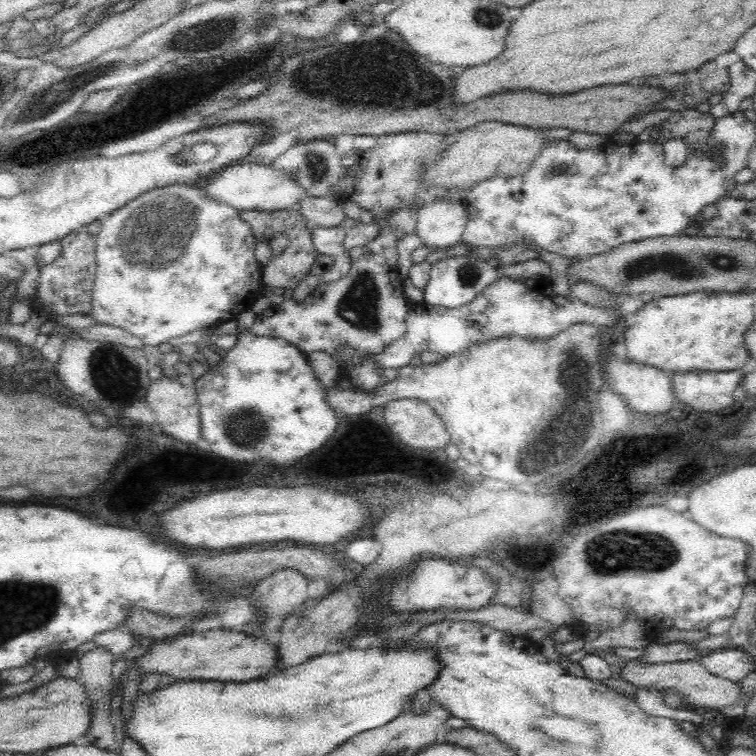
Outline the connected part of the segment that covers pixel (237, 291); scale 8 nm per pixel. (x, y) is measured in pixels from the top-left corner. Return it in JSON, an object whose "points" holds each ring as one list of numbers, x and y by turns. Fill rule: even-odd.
{"points":[[169,184,165,187,153,188,138,196,138,198,130,200,122,208,117,208,103,217,99,222,98,234,95,237,97,271,92,288,92,310,90,310,90,315,98,323,116,326,141,338,144,344,148,346,158,347,157,345,162,344,162,342,169,342,170,338,200,330,200,328,210,326,210,324,220,324,232,320,241,312,251,308,254,301,262,295,261,291,264,287,261,281,263,278,262,265,254,258,257,240,252,234,250,225,244,222,240,212,235,208,228,206,225,202,212,200,205,193,203,184,200,184,198,188,188,186,188,184,184,184,184,186,182,184],[178,264,180,264,182,272,180,274,172,274,172,272,178,270]]}

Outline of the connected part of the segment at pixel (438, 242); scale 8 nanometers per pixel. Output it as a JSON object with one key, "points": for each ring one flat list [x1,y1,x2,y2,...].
{"points":[[437,200,419,207,414,232,426,247,442,249,454,246,456,242,461,242,468,216,464,201]]}

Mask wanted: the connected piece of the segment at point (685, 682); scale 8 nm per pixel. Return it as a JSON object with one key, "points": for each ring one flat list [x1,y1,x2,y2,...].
{"points":[[698,659,666,662,660,664,644,664,639,660,625,660,621,668,621,678,635,687,646,687,659,691,670,689,681,697,686,697,689,703,702,706,704,710,720,711,726,706,736,705,740,698,738,681,726,680,710,674]]}

